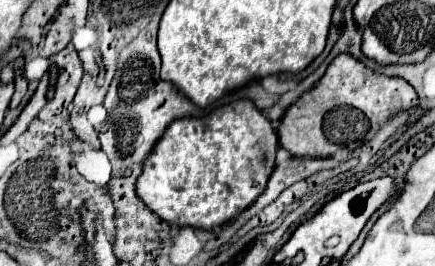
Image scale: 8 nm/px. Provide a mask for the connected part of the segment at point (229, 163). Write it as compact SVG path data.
M249 98L211 110L205 116L177 118L145 158L137 196L169 224L213 230L251 206L265 190L275 166L277 134Z

